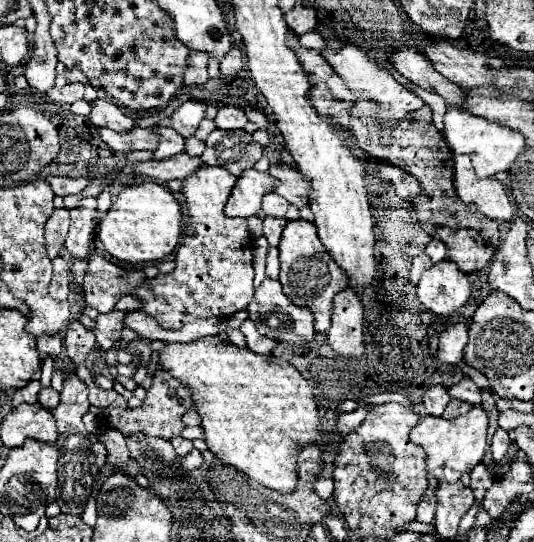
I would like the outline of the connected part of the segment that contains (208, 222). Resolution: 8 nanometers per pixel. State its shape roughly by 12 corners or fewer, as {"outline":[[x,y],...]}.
{"outline":[[223,167],[183,179],[175,269],[131,295],[163,329],[253,299],[247,219]]}

